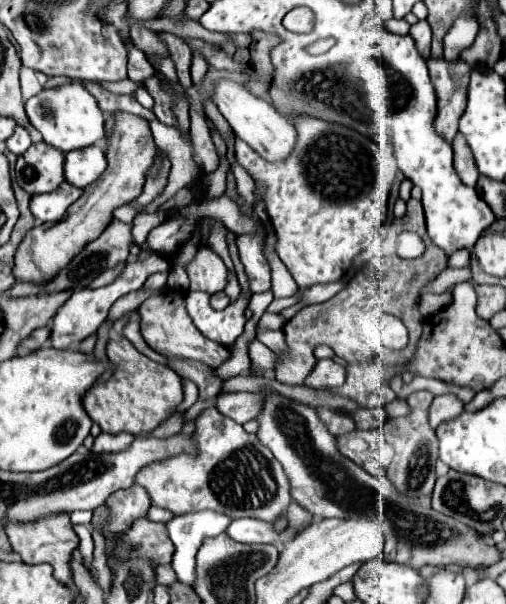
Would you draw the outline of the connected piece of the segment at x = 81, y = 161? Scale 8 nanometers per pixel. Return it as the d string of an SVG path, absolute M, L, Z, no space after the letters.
M87 146L65 154L65 180L77 188L95 182L107 168L105 152L101 146Z

